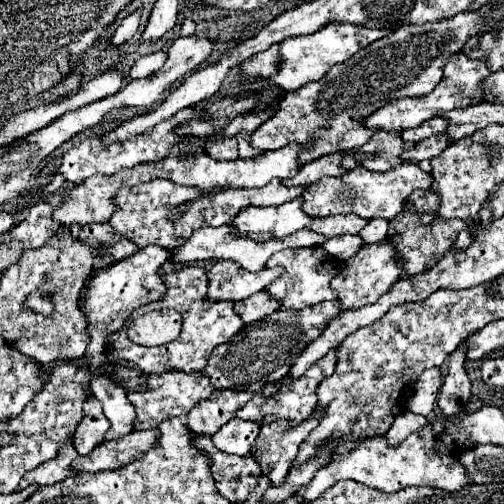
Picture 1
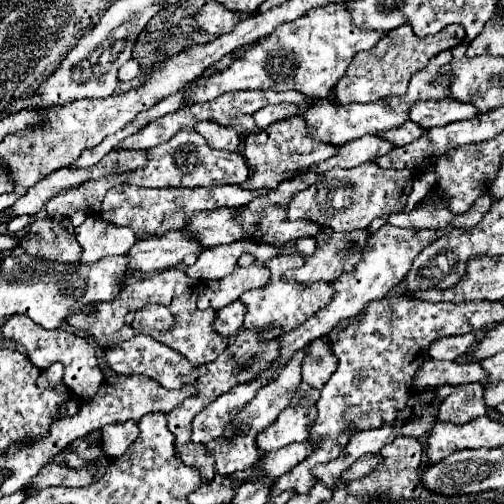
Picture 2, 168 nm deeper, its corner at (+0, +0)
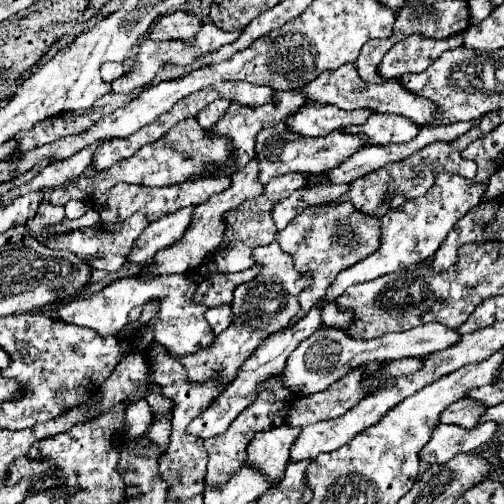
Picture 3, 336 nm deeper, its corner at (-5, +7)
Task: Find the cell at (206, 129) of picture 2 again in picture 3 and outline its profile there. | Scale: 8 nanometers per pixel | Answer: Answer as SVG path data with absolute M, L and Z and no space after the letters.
M216 100L216 102L212 102L212 104L208 104L202 112L198 112L198 122L200 122L200 126L204 128L204 130L210 130L210 128L214 128L214 124L224 116L224 112L228 110L228 106L230 106L230 100Z

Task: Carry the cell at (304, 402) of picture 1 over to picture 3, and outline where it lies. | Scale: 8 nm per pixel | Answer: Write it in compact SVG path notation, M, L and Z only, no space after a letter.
M282 424L270 430L258 432L250 442L248 462L258 464L258 468L262 466L264 472L268 472L270 480L274 480L272 486L276 486L282 480L284 468L290 456L290 446L298 438L298 434L300 434L300 428Z

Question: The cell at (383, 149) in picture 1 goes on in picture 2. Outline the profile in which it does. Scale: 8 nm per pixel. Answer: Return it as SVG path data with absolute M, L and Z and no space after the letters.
M365 135L357 141L349 141L345 145L341 145L341 151L337 151L337 155L329 157L327 161L315 165L313 169L321 175L333 167L341 167L341 169L351 169L357 165L363 165L367 161L373 161L375 157L381 157L385 153L389 153L393 149L393 145L377 135Z

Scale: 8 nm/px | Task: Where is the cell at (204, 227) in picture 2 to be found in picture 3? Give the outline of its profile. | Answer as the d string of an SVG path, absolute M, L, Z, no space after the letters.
M186 206L172 214L162 216L156 222L150 222L146 232L142 232L142 236L138 238L134 252L130 252L128 262L144 264L144 262L152 260L152 256L158 250L164 250L164 248L172 246L174 242L178 242L184 236L184 232L188 230L188 226L192 222L192 214L194 214L194 206Z

